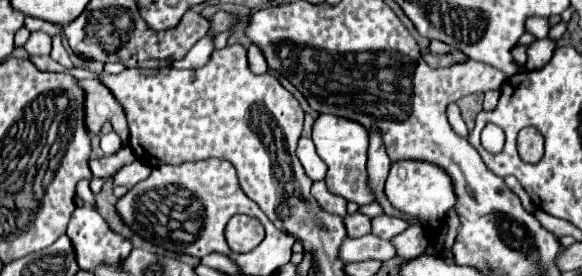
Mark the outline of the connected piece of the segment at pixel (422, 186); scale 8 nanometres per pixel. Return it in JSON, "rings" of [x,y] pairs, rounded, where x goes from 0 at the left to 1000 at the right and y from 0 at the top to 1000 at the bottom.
{"rings":[[[692,580],[692,587],[672,594],[672,623],[662,659],[662,703],[679,761],[716,790],[723,826],[741,855],[741,870],[751,862],[751,841],[758,826],[765,775],[782,746],[782,703],[778,703],[771,638],[758,609],[734,587]]]}

